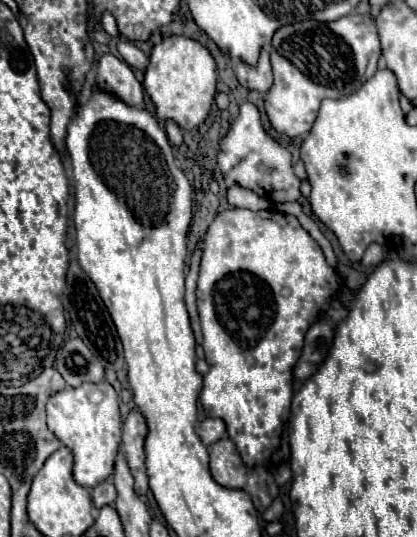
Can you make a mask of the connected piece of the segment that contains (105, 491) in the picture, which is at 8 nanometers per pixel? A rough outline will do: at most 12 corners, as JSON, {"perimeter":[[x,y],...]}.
{"perimeter":[[111,480],[97,484],[91,490],[97,508],[113,504],[117,498]]}

